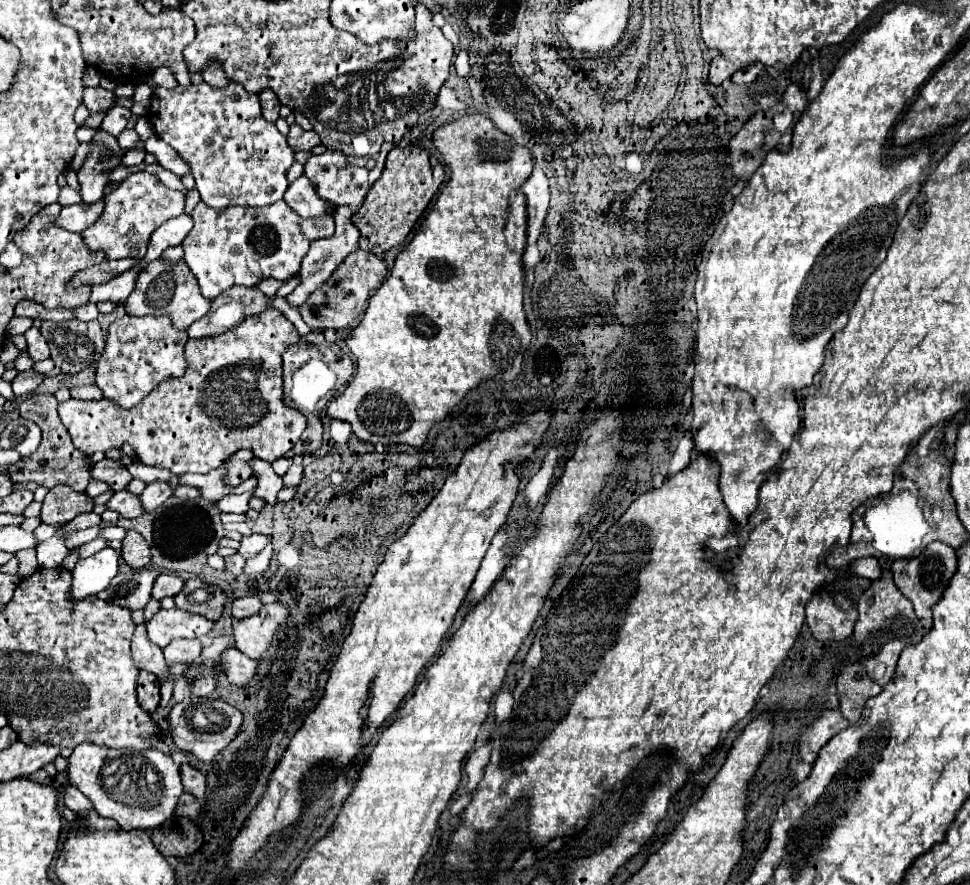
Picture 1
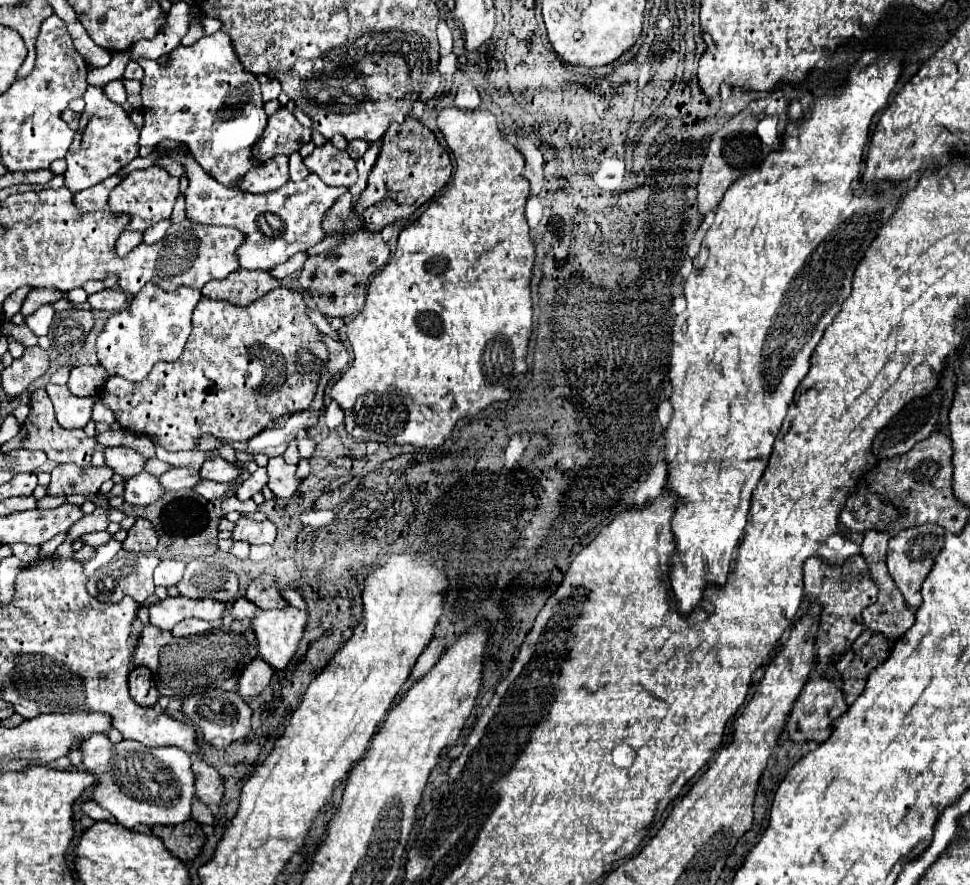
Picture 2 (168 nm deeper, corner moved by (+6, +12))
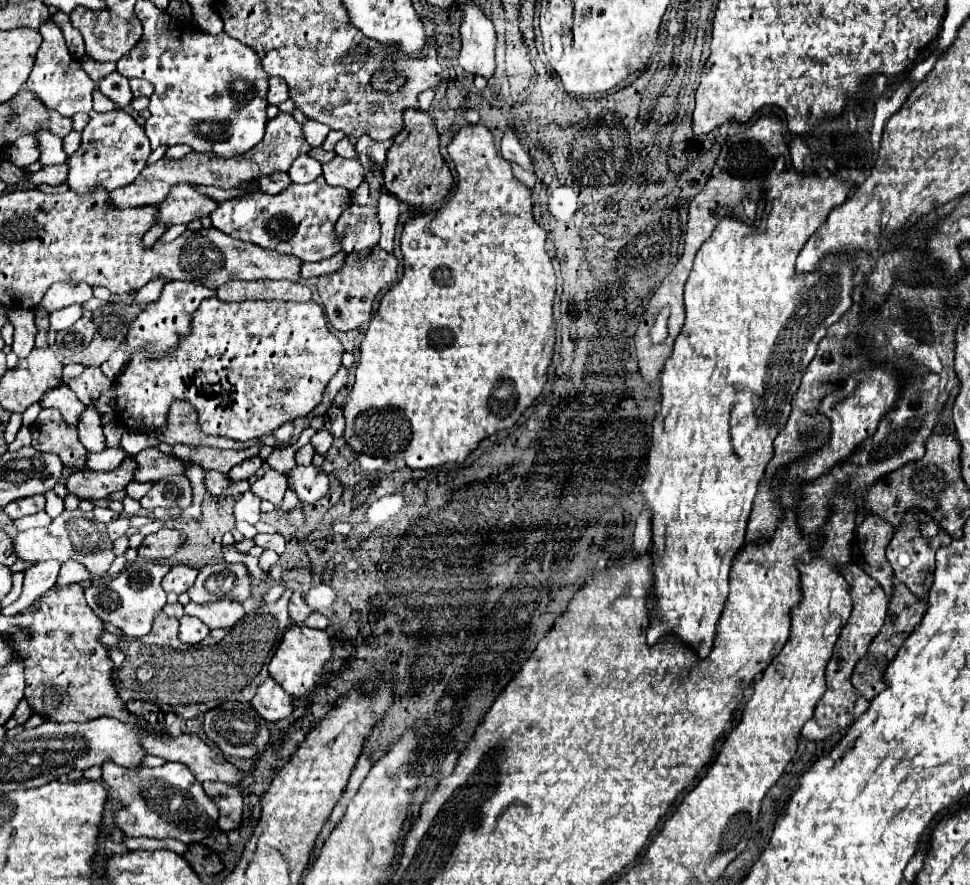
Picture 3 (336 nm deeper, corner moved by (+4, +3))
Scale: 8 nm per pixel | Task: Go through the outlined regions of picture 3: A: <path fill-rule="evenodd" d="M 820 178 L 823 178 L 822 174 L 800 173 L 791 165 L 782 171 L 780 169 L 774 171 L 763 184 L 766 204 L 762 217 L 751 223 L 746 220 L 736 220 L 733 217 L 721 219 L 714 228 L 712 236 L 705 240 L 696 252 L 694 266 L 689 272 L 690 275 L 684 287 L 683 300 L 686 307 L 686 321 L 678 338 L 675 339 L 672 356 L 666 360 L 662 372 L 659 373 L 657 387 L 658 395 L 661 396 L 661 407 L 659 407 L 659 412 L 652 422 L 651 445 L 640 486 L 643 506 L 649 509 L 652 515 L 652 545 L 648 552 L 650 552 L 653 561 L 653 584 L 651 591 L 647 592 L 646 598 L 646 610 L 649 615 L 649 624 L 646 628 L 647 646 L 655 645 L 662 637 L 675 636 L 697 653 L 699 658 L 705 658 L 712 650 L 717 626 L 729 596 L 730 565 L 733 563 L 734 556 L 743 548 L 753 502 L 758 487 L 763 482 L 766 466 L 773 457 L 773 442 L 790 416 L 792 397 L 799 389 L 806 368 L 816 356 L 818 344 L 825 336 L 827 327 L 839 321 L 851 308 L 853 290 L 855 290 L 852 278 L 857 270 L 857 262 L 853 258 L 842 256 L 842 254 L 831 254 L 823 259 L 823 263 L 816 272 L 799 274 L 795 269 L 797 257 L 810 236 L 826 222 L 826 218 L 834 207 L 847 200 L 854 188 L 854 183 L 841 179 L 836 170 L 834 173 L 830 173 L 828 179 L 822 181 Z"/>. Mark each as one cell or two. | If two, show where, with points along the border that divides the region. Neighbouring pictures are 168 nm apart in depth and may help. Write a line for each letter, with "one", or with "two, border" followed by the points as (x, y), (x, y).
A: one

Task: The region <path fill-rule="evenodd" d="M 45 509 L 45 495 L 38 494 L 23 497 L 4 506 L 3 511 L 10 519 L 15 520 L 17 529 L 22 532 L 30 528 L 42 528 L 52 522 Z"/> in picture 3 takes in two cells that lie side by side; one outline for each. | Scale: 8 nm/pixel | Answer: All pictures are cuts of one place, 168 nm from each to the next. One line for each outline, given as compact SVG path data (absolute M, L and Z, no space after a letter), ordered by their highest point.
M38 494L30 497L23 497L12 501L4 506L3 511L12 520L22 519L28 515L35 515L45 509L45 495Z
M46 511L35 513L35 515L28 515L22 519L15 520L17 529L22 532L30 528L42 528L48 526L52 522L53 517L50 517Z

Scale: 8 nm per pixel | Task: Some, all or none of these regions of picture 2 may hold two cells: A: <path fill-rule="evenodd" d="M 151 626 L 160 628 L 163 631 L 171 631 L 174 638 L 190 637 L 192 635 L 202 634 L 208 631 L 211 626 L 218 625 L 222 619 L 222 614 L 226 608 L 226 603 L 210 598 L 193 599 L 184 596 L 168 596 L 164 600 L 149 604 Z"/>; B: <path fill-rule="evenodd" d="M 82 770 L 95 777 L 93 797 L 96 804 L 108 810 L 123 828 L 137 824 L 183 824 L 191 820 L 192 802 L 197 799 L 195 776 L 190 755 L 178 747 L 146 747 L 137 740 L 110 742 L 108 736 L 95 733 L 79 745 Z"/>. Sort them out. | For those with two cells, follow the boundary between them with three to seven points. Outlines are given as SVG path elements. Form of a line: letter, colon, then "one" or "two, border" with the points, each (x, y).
A: two, border (213, 624), (204, 619), (190, 617), (176, 623), (171, 630)
B: one

